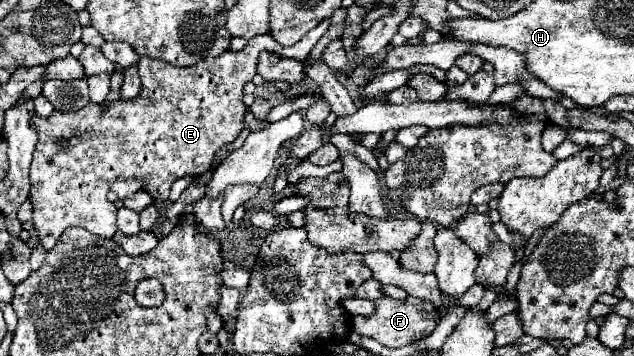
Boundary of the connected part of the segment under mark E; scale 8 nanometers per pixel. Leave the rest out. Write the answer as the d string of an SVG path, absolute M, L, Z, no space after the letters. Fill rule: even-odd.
M324 19L320 25L316 25L312 31L308 31L308 33L306 33L296 45L292 45L292 47L282 47L282 45L278 45L270 35L256 35L256 37L248 39L248 43L246 43L246 47L244 47L242 51L224 51L220 57L208 57L208 59L204 59L204 61L198 61L198 63L192 65L192 67L182 67L182 69L180 69L180 67L174 67L174 65L170 65L170 63L166 63L166 61L156 61L156 59L150 59L150 57L140 57L138 67L140 67L140 77L142 77L142 89L140 89L140 93L138 93L132 101L114 101L106 110L103 109L103 105L96 105L90 102L82 109L72 111L72 113L54 111L52 117L48 117L48 119L42 119L42 117L36 117L36 115L34 115L34 117L32 117L32 123L34 123L34 127L38 129L38 143L36 143L34 159L32 159L32 167L30 167L30 183L32 183L30 201L32 201L32 209L34 209L34 213L32 213L32 225L34 225L36 233L38 233L40 245L42 245L46 251L50 251L50 249L56 245L58 237L62 235L62 231L64 231L66 227L72 227L72 225L80 225L80 227L84 227L86 231L94 233L94 235L112 239L117 231L117 208L107 199L107 194L108 191L110 191L110 185L112 185L114 181L118 181L118 179L142 179L142 181L146 183L150 195L152 195L156 201L164 201L164 199L168 199L170 185L172 185L176 179L180 179L180 177L194 177L194 175L206 173L206 171L212 167L214 153L216 153L222 145L232 143L232 141L240 135L240 131L244 129L244 113L246 113L248 109L246 109L246 105L242 103L242 97L244 97L242 87L244 87L248 81L252 81L252 77L257 74L256 67L260 53L262 53L262 51L270 51L270 53L276 53L276 55L282 55L282 57L290 57L290 59L296 59L296 61L304 61L304 59L310 55L312 47L318 43L318 39L328 31L328 27L330 27L330 19Z

